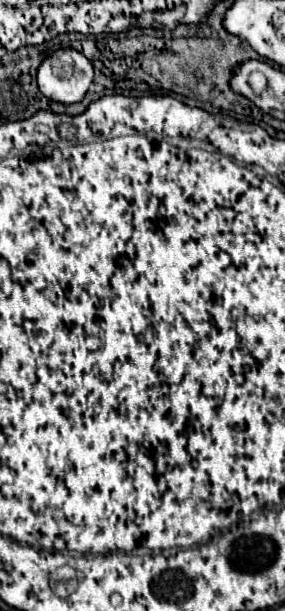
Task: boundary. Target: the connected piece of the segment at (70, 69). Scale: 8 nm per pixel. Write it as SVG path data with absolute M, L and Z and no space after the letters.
M57 49L37 71L39 91L59 103L79 103L93 81L93 65L77 49Z

